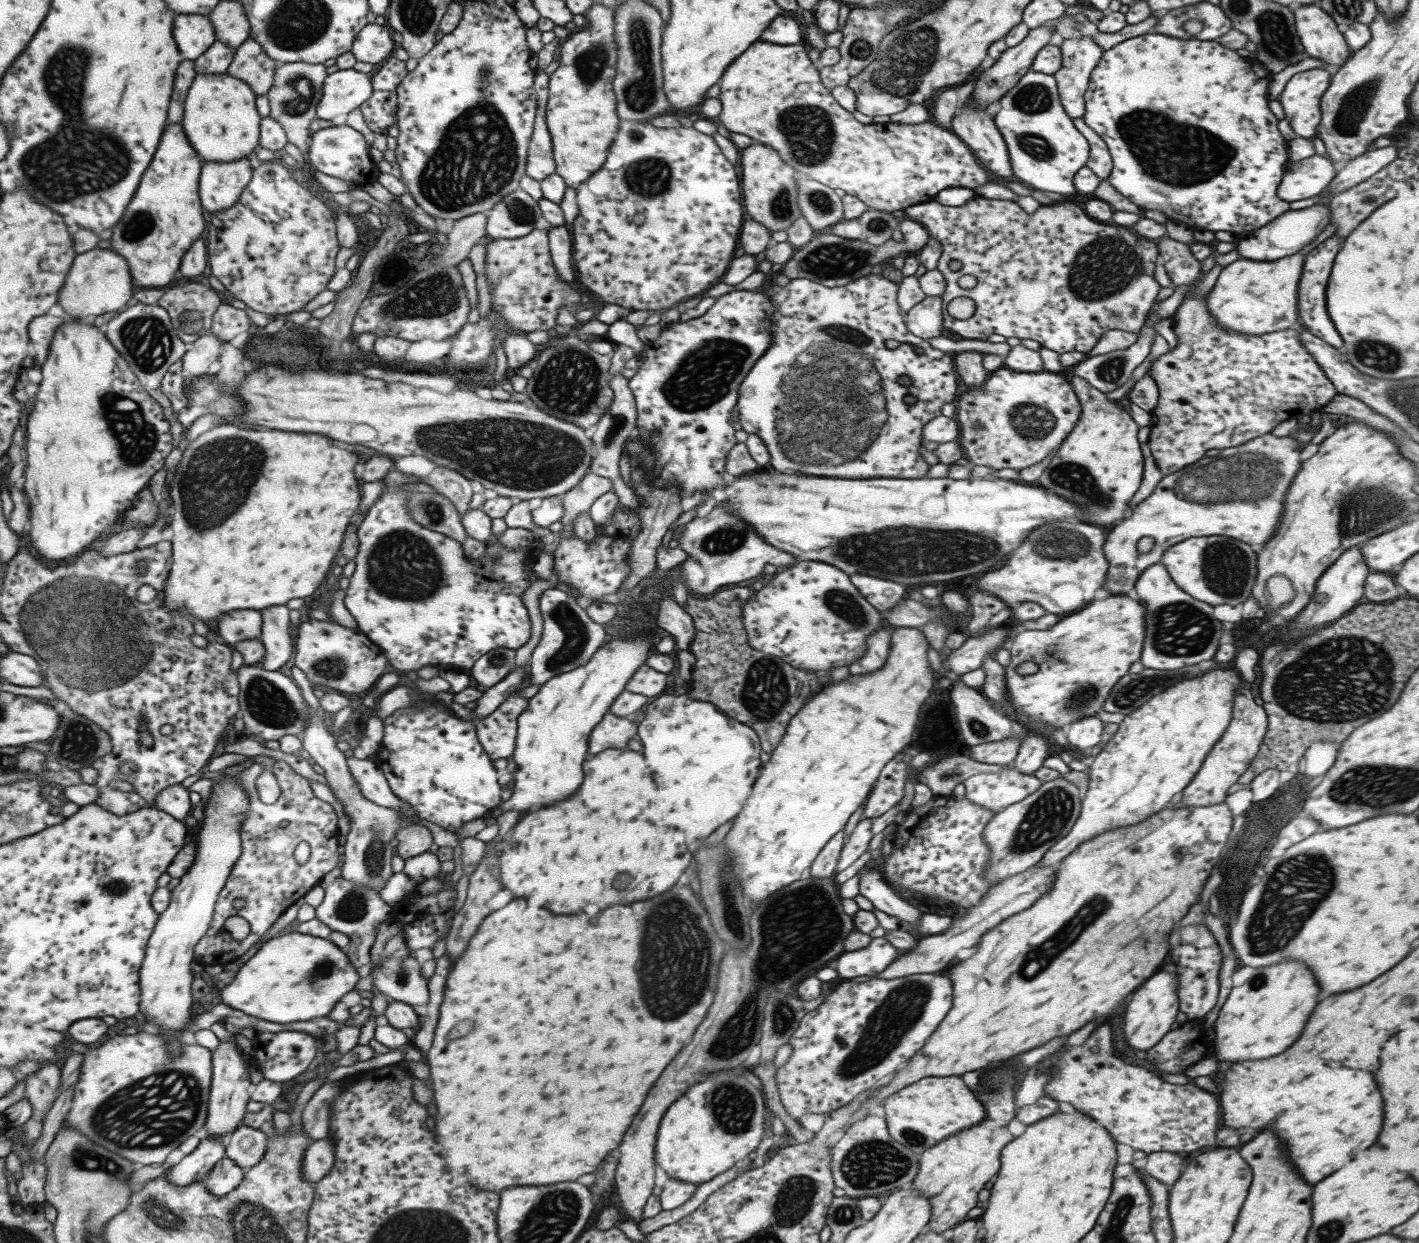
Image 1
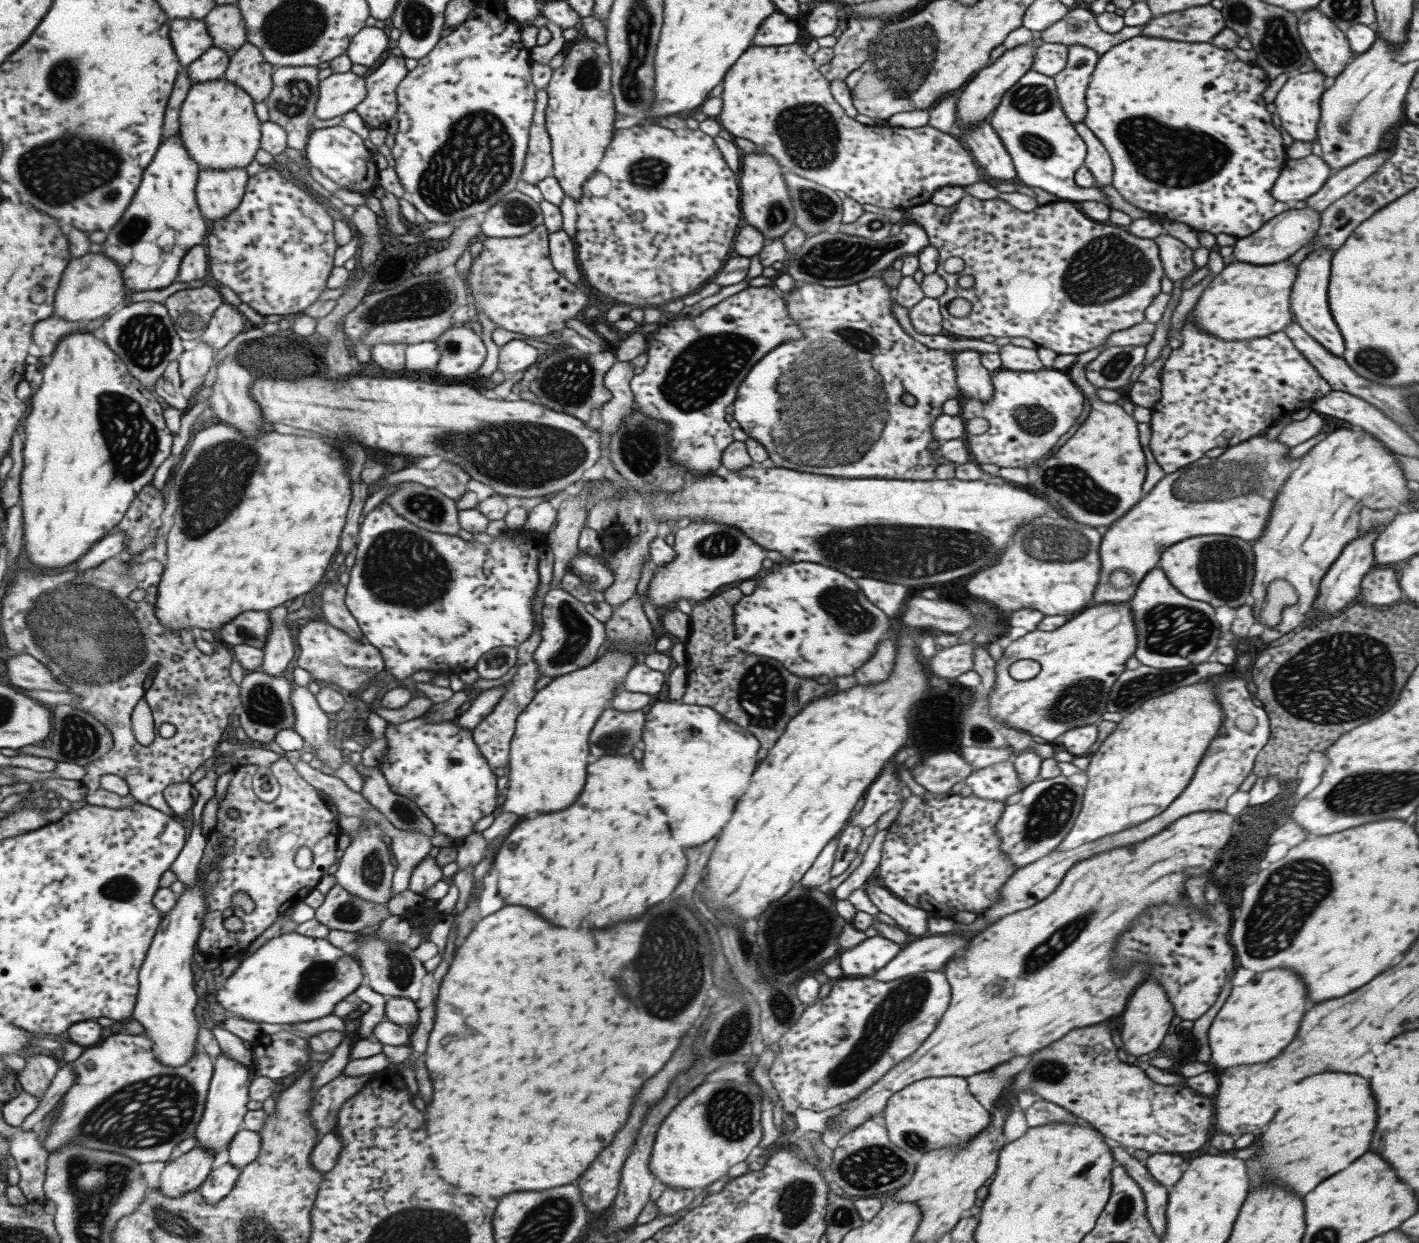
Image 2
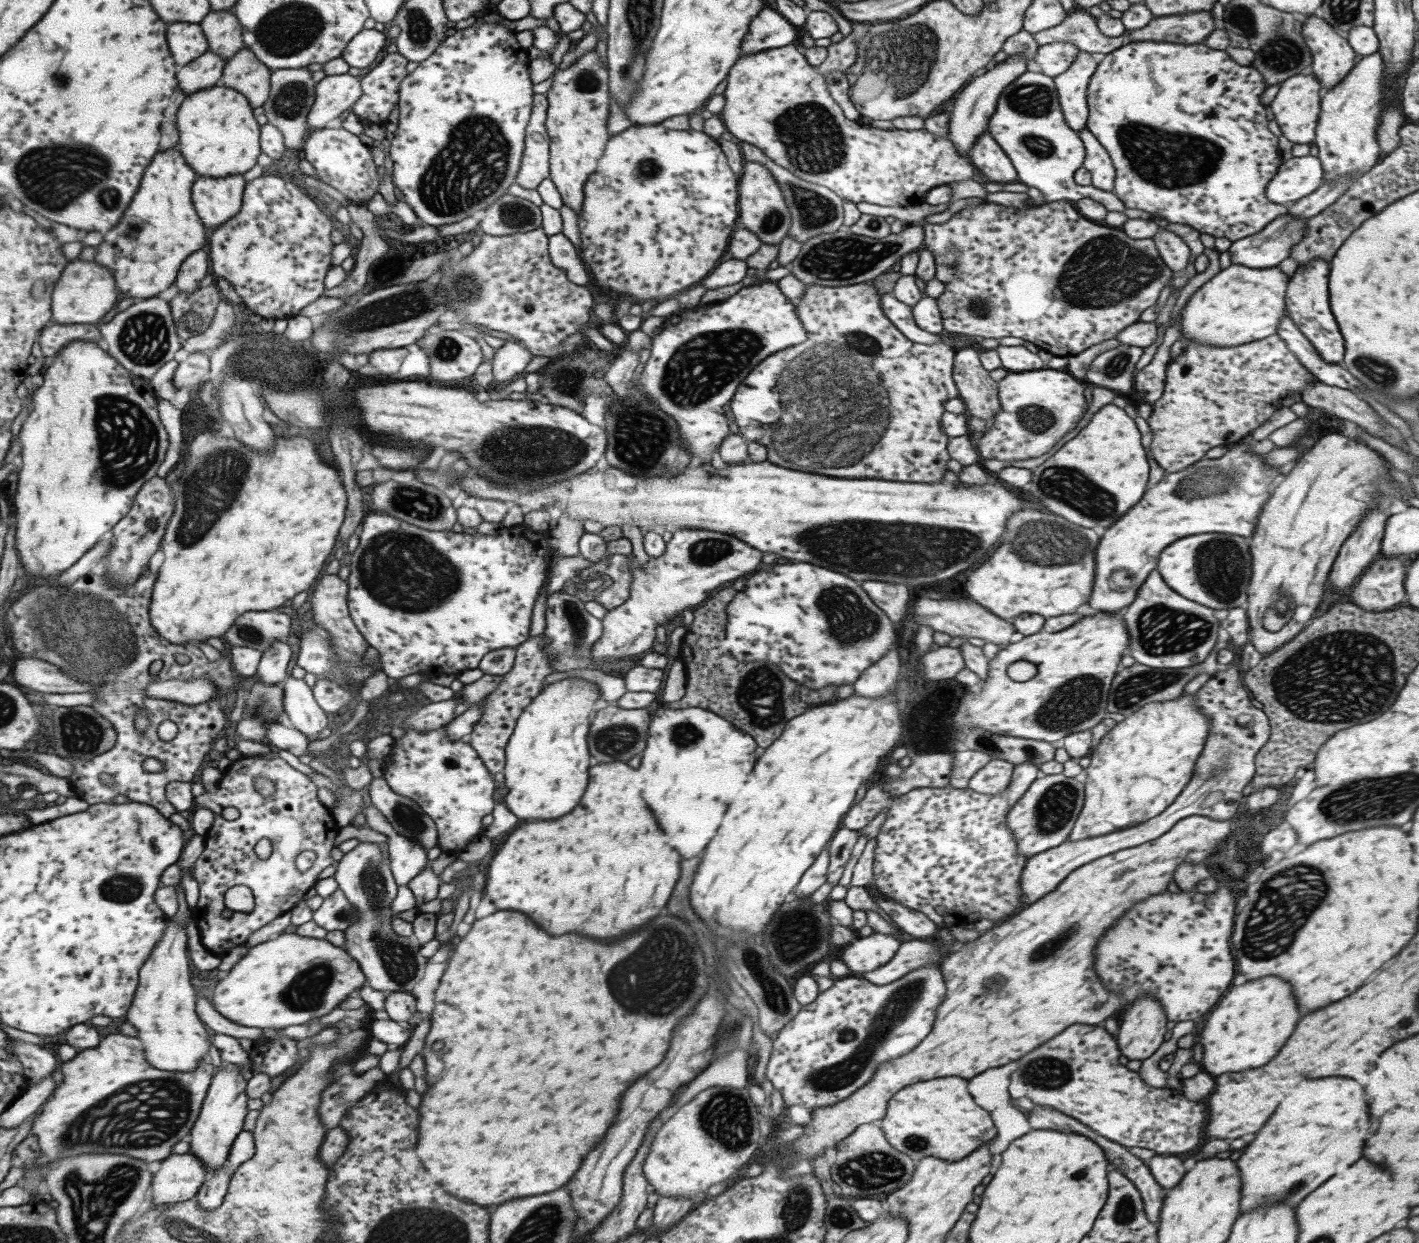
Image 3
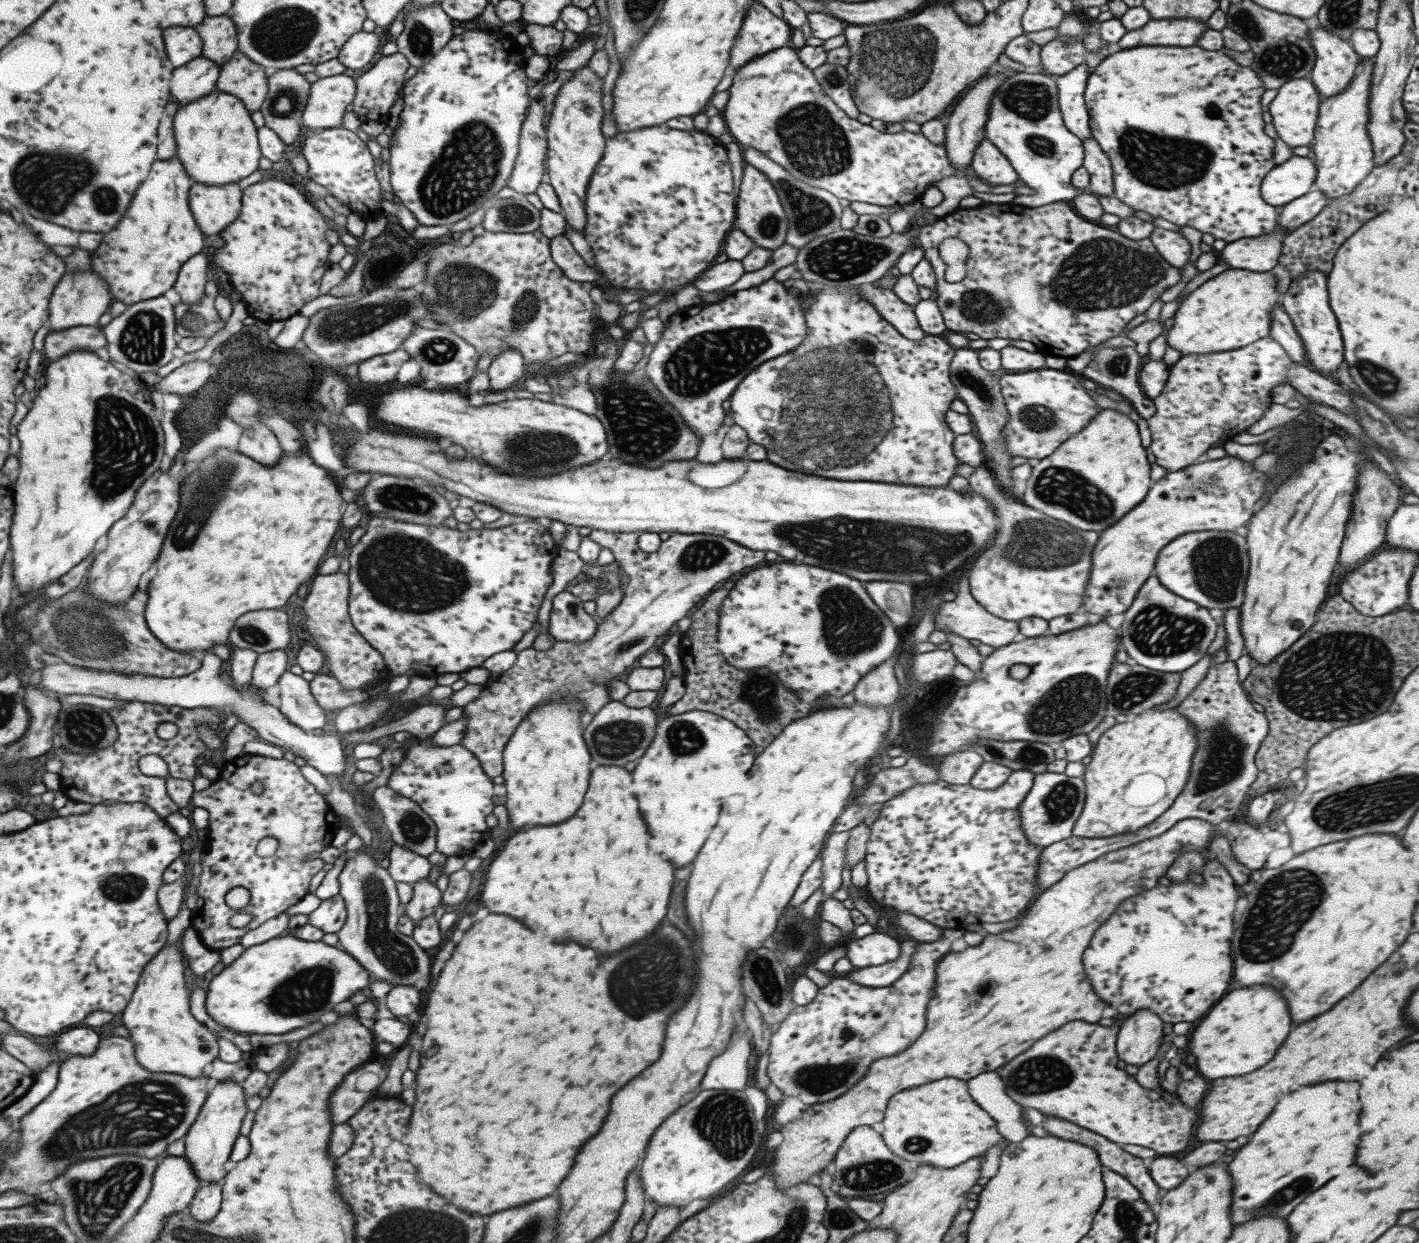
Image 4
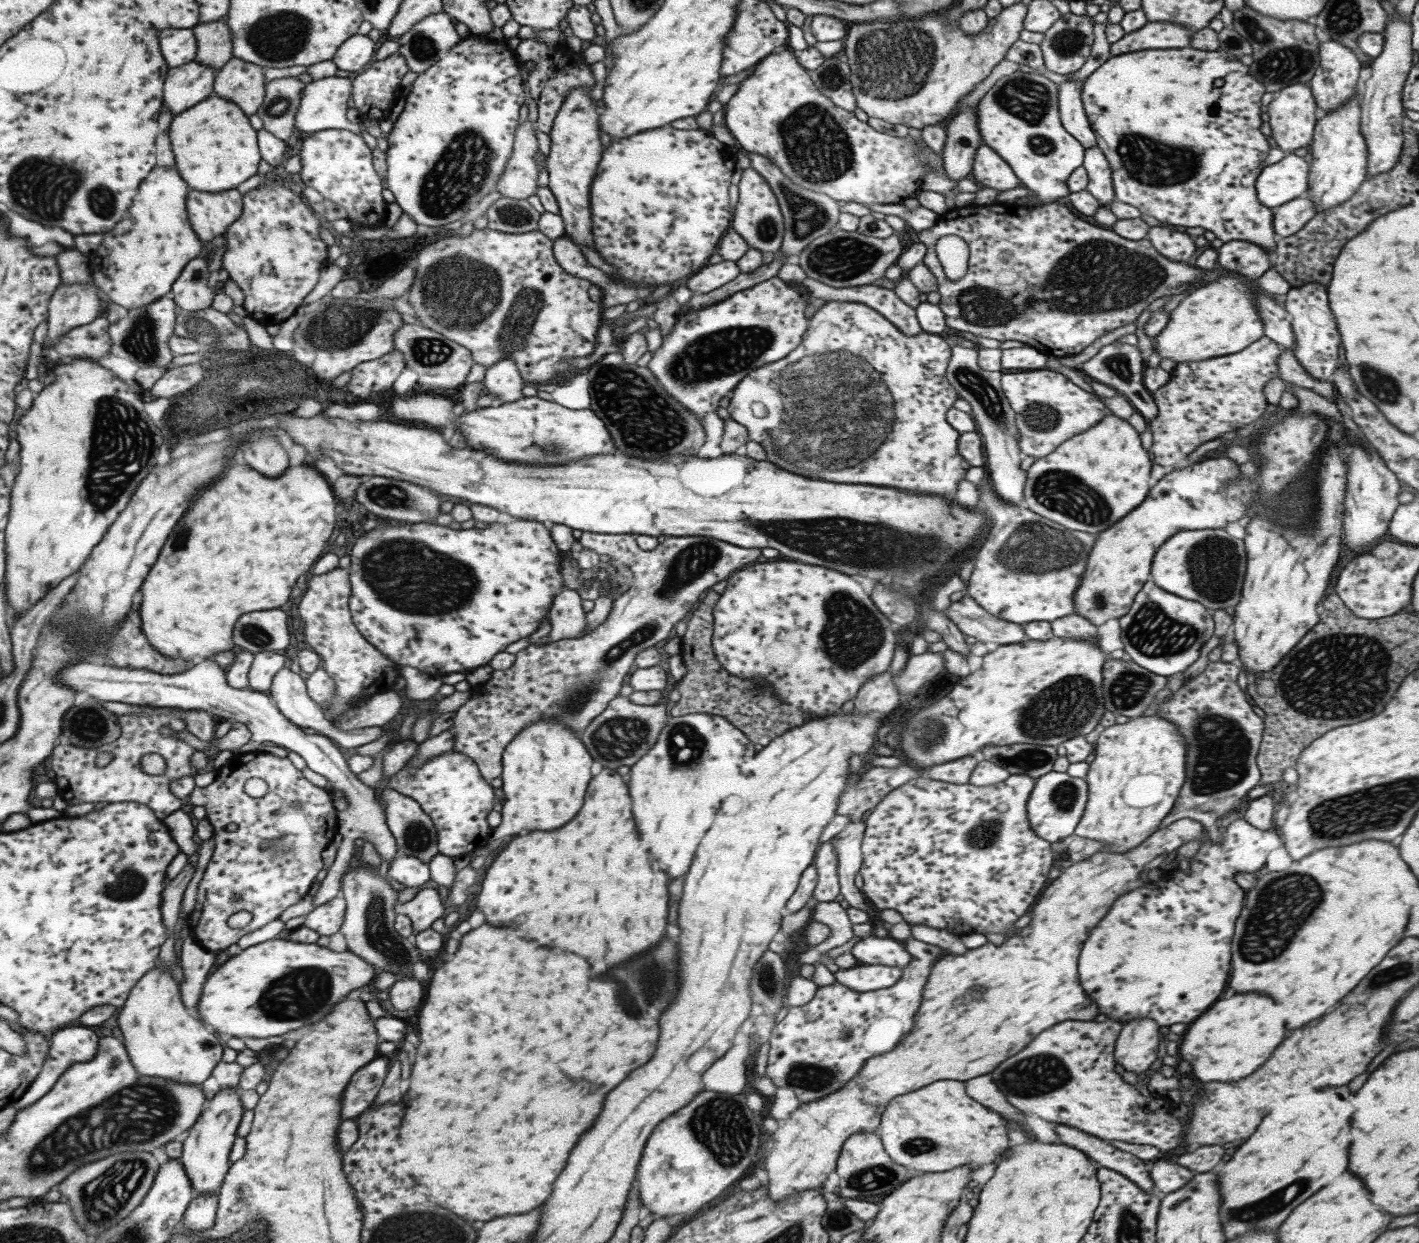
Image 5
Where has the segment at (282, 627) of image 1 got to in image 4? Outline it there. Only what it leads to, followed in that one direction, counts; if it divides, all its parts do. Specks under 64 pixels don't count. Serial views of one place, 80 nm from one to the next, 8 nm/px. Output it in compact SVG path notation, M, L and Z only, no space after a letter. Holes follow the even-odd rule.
M283 649L264 653L257 658L251 684L259 689L271 688L280 680L287 668L287 656Z

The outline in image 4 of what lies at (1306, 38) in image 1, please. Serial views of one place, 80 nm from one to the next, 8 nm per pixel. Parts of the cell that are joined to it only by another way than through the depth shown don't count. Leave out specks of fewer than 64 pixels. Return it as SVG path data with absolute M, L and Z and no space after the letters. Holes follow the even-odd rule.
M1319 26L1309 30L1308 39L1314 50L1309 79L1318 94L1336 95L1349 84L1362 58L1347 41Z

